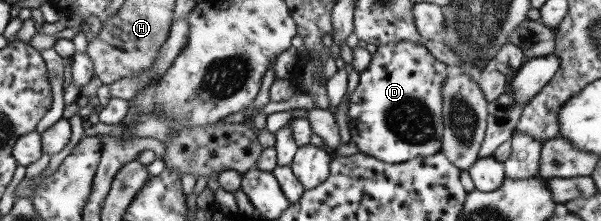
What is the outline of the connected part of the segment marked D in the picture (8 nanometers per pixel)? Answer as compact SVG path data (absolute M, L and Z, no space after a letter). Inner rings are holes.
M394 41L394 43L386 43L386 45L376 46L375 52L370 55L370 61L367 67L358 74L358 83L349 95L347 125L349 129L349 141L353 141L360 153L369 155L370 157L378 159L384 163L395 164L404 163L406 160L414 159L416 157L426 157L432 155L440 149L440 141L443 133L443 119L441 114L441 100L440 86L446 78L446 65L436 60L428 50L424 47L423 43L412 43L412 41Z

